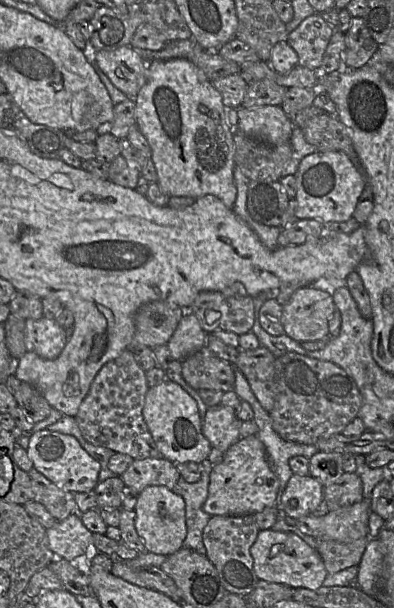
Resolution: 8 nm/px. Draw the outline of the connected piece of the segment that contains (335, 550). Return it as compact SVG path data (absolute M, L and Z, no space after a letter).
M371 537L343 543L334 540L316 539L316 550L321 556L328 574L358 566Z

